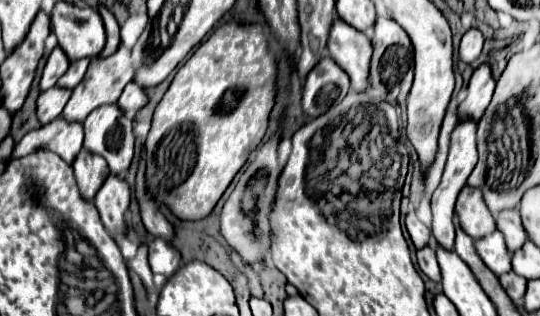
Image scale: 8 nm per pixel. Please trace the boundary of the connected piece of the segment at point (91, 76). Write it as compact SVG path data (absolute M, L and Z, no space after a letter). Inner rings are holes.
M121 43L119 51L107 59L93 59L91 67L83 79L83 83L79 83L79 87L75 87L69 103L65 105L61 117L69 123L83 123L83 119L97 107L101 105L113 105L117 103L117 99L121 97L125 85L131 81L133 71L129 67L129 49Z

